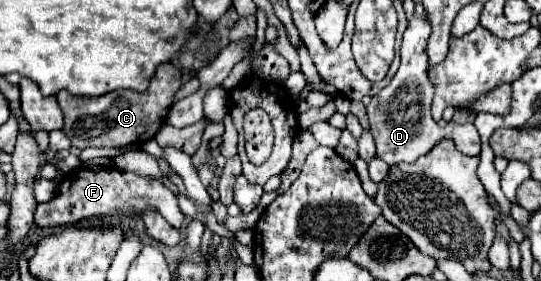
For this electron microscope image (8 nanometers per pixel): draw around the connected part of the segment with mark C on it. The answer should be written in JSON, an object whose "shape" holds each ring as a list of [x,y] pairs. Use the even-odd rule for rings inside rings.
{"shape":[[[171,62],[159,64],[157,72],[149,80],[149,88],[145,92],[135,90],[113,90],[103,96],[71,96],[67,92],[59,92],[57,100],[65,116],[63,132],[77,148],[119,148],[127,144],[141,144],[151,140],[157,130],[163,126],[167,118],[167,110],[173,104],[175,92],[181,88],[181,68],[175,68]]]}

